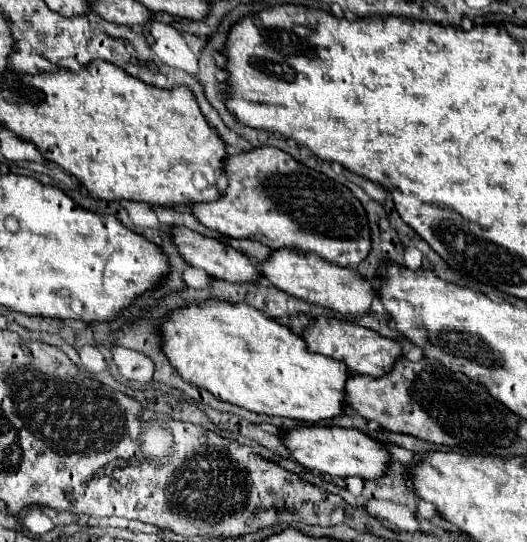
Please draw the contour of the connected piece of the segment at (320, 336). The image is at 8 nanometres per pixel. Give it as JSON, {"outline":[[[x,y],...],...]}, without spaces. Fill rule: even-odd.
{"outline":[[[319,316],[319,318],[311,320],[303,338],[311,352],[319,352],[333,360],[345,362],[347,368],[351,370],[351,374],[365,374],[365,376],[379,378],[383,374],[387,374],[389,370],[393,370],[397,358],[401,356],[401,344],[397,340],[385,338],[385,336],[377,334],[375,330],[363,328],[349,320],[339,320],[333,316]]]}

